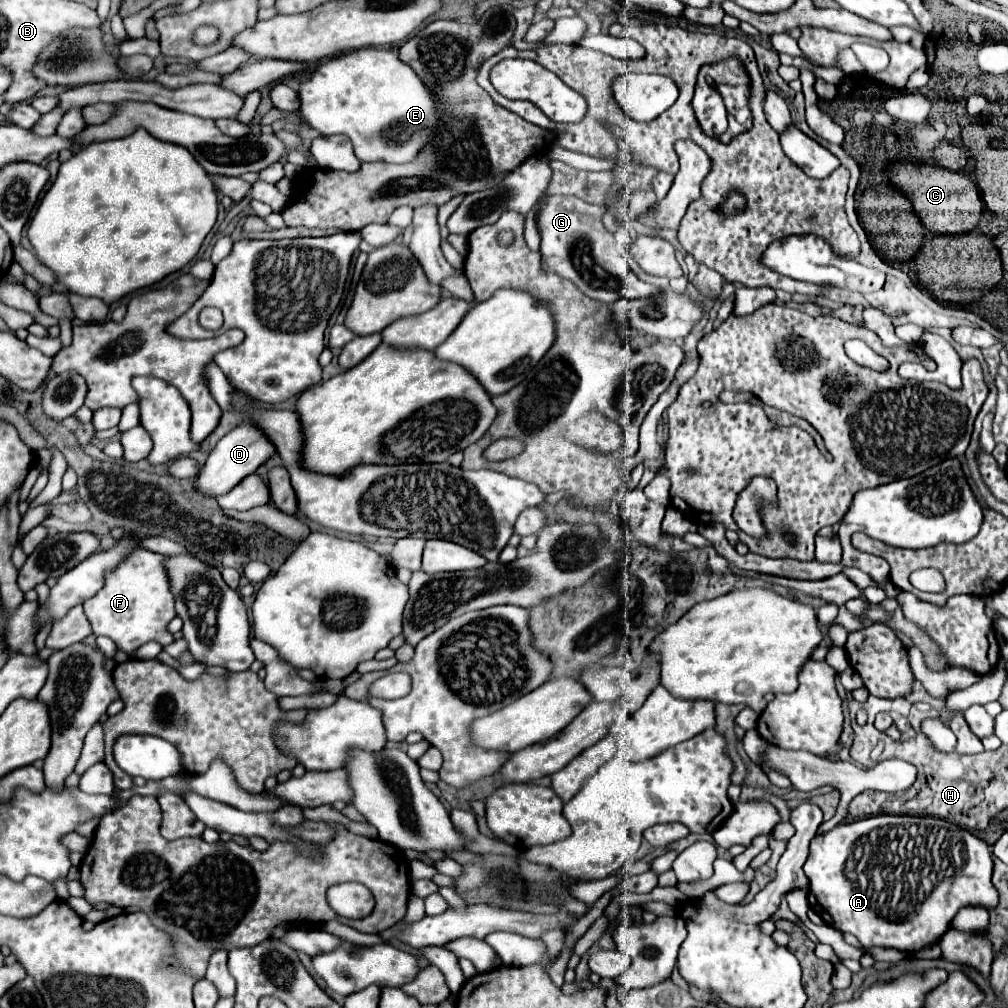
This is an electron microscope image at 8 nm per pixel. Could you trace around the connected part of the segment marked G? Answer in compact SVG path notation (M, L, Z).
M546 195L538 205L538 227L542 235L542 265L546 271L554 271L570 281L574 281L580 291L596 301L616 303L622 297L638 299L646 295L654 295L660 289L640 281L630 267L614 253L614 237L602 225L604 207L588 205L578 197L562 197L562 195Z

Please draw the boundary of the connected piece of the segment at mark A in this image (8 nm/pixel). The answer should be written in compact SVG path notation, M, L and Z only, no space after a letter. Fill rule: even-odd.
M876 815L816 835L804 873L810 881L808 903L826 925L852 933L862 947L894 947L912 953L938 943L958 909L966 905L996 907L998 891L992 885L992 867L990 847L950 821ZM830 855L836 855L834 863ZM842 855L848 855L844 863Z

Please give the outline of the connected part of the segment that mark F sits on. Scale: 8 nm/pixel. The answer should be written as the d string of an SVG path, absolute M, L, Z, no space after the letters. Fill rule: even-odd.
M132 549L122 563L104 575L104 587L96 597L84 603L86 617L92 625L94 635L110 637L120 651L128 657L148 641L158 641L162 645L174 643L174 635L168 633L168 623L174 619L174 595L170 591L168 575L162 567L166 557L146 549Z

